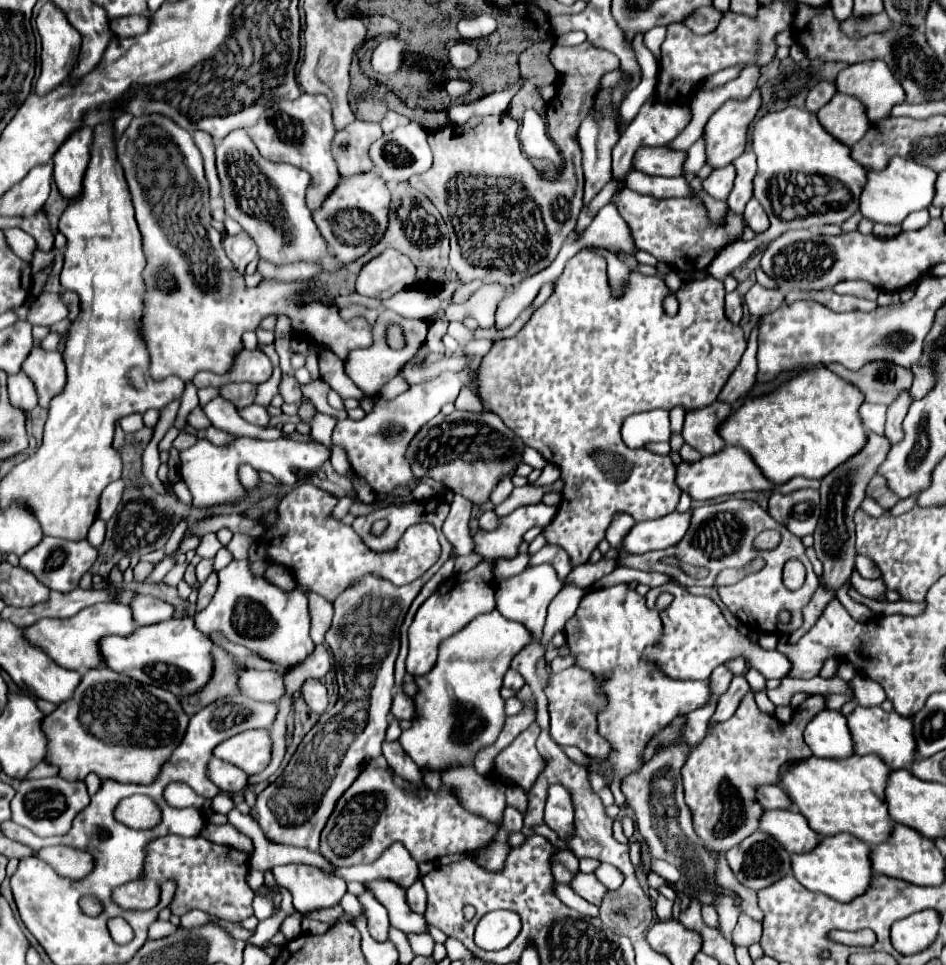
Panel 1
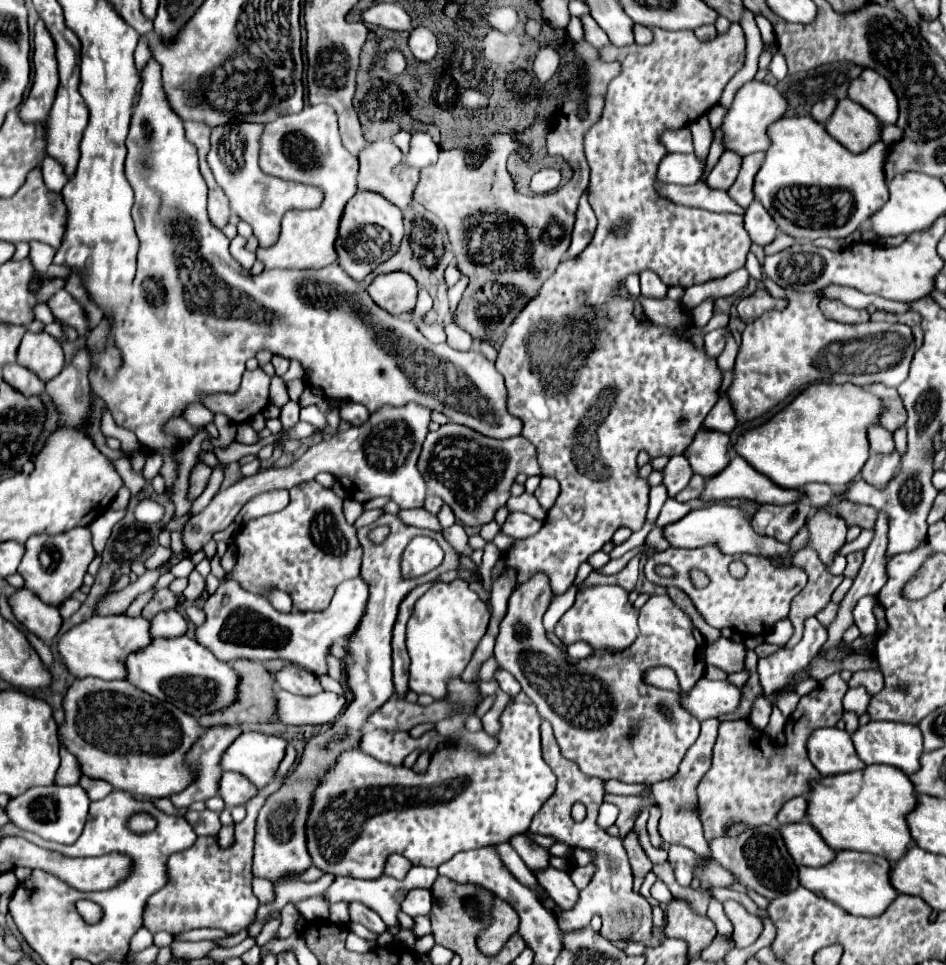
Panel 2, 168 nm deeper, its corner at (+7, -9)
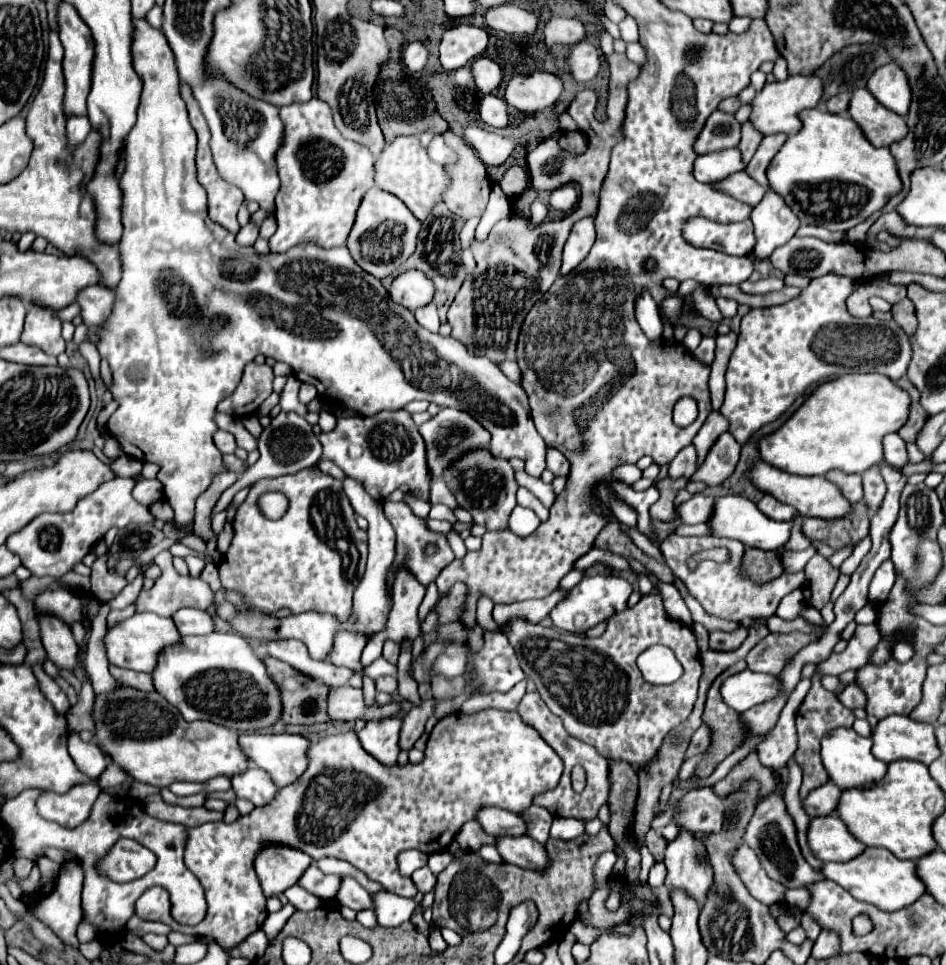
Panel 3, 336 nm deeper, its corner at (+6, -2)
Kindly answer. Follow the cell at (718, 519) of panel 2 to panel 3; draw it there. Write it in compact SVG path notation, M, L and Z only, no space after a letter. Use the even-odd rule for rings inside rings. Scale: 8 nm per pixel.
M727 495L727 497L715 497L713 503L713 513L707 519L707 527L711 529L713 537L723 537L723 539L737 539L747 547L755 549L781 549L791 535L791 525L789 523L779 523L769 517L765 517L757 505L741 495Z

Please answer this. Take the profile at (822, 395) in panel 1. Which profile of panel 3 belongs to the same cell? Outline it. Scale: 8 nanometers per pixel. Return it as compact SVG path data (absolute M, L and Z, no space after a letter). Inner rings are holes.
M843 375L813 389L805 403L771 435L757 441L765 463L793 475L825 475L833 469L863 473L883 459L881 437L895 433L909 413L909 395L889 377Z

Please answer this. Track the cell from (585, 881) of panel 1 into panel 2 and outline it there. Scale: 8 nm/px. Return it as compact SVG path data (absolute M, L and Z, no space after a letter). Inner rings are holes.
M548 866L548 868L544 868L544 872L534 872L534 876L560 910L568 910L576 904L578 888L572 884L568 872Z

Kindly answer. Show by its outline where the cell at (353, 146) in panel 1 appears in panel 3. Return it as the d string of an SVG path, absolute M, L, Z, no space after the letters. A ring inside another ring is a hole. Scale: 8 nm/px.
M415 135L395 137L391 143L383 147L379 157L375 159L375 185L399 197L419 221L423 221L425 213L429 213L429 209L441 201L445 181L447 177L445 177L443 167L427 157L425 147L421 147Z

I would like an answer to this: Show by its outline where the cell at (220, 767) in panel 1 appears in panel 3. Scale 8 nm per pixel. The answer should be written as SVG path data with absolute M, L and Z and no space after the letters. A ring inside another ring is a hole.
M249 767L243 773L233 775L231 785L237 797L247 799L253 805L265 805L277 793L277 787L273 785L273 781L269 781L269 775L257 767Z

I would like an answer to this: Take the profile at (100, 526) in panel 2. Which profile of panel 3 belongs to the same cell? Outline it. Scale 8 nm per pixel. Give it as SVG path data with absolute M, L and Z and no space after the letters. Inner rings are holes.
M142 478L137 482L133 491L133 497L140 497L141 503L146 503L146 506L151 505L155 501L159 501L163 497L163 489L161 482L157 479Z

